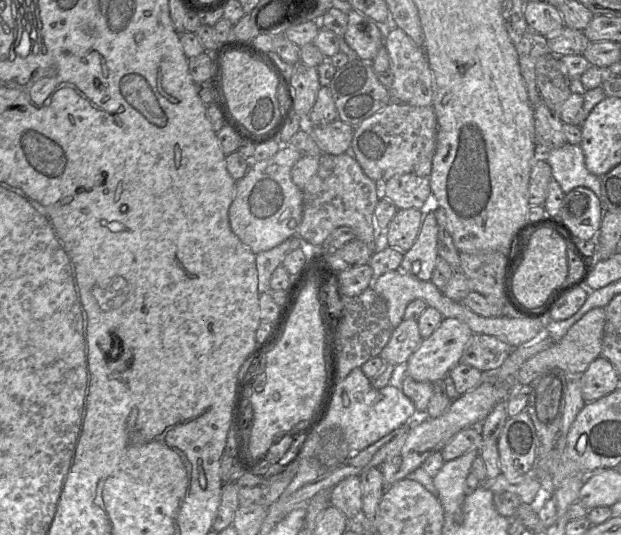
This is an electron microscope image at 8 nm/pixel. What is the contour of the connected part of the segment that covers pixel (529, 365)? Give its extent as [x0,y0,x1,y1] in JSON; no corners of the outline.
[513,308,604,385]

